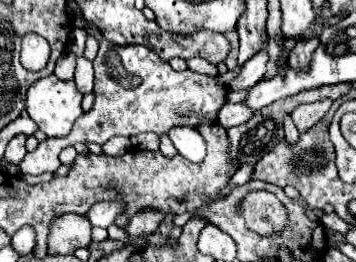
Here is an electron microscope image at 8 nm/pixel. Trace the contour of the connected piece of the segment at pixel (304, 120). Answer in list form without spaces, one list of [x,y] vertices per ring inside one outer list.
[[[321,100],[321,102],[313,102],[313,104],[303,104],[297,106],[291,114],[293,124],[297,126],[297,130],[303,134],[307,132],[311,126],[315,126],[331,108],[331,100]]]

